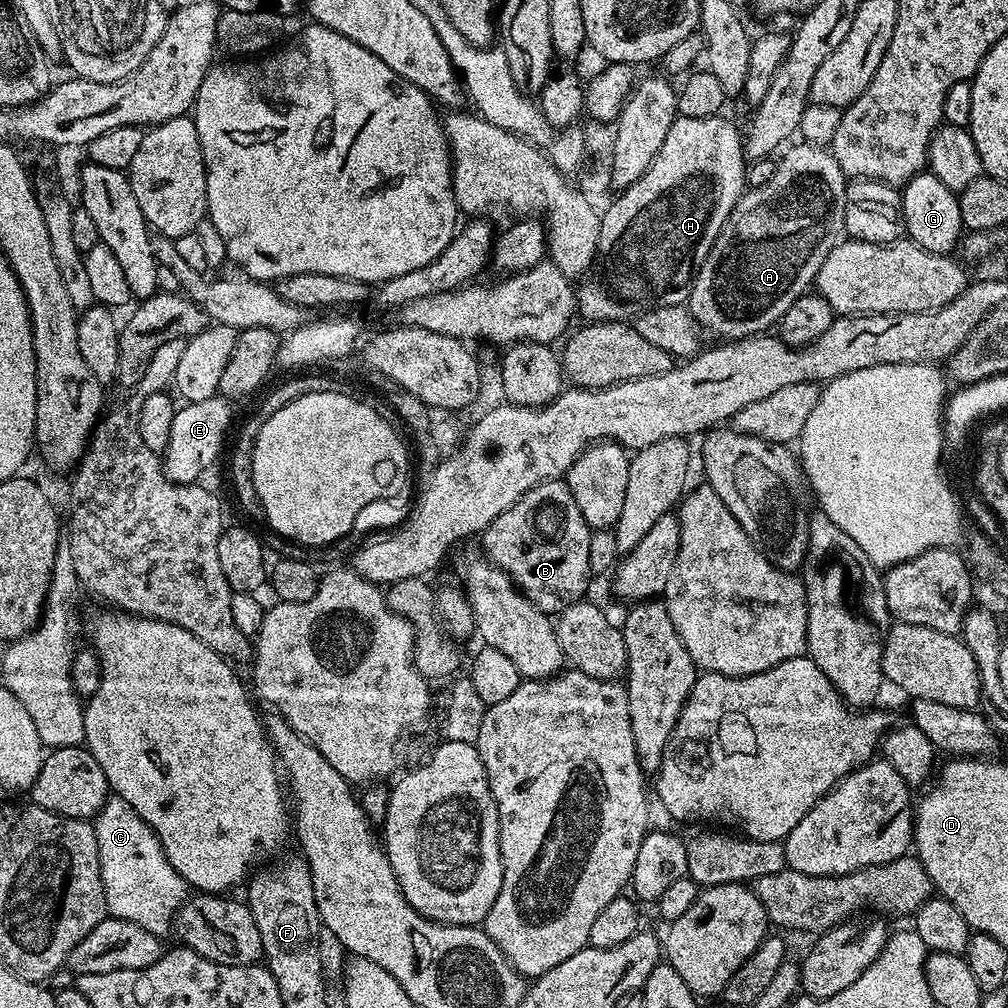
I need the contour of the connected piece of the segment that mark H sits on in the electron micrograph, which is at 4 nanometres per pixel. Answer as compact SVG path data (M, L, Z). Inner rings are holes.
M677 115L675 122L670 126L670 134L666 134L666 142L662 142L662 150L650 162L646 174L638 178L630 187L623 189L620 196L608 209L603 209L600 217L600 247L598 249L598 260L600 264L600 276L604 279L604 288L616 300L621 300L624 304L633 304L636 310L647 310L649 308L661 308L662 306L674 306L684 304L688 299L688 293L692 291L692 284L696 281L696 272L706 262L726 218L734 210L736 203L746 191L746 157L744 154L745 137L739 132L730 121L727 115L711 116L710 118L686 118Z

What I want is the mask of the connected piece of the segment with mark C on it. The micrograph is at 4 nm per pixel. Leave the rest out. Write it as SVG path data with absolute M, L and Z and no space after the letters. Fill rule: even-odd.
M113 795L94 818L98 838L98 858L102 874L102 890L106 894L109 916L134 922L142 930L158 937L172 928L176 912L190 895L190 885L170 866L154 830L122 797Z

